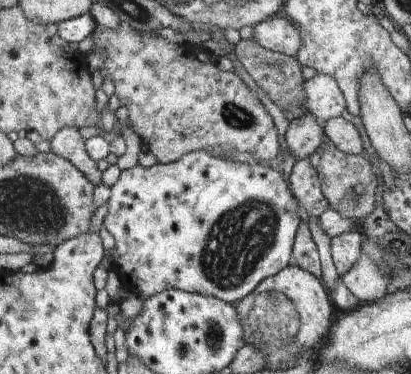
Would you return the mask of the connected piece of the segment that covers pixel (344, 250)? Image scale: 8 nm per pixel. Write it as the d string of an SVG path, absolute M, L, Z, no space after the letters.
M345 232L331 238L332 260L338 274L342 278L351 267L356 265L361 255L361 235Z

